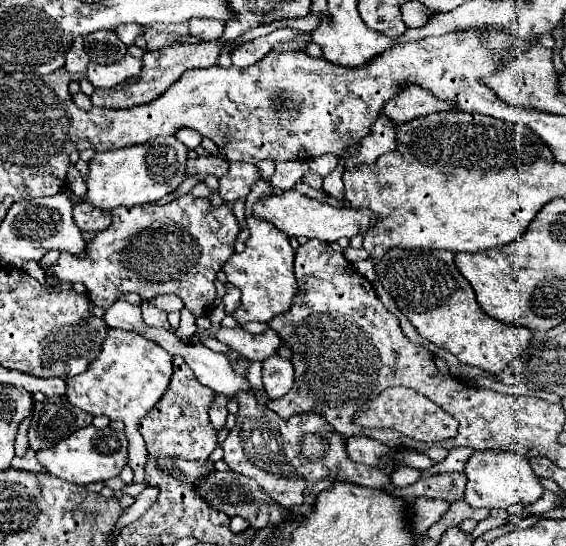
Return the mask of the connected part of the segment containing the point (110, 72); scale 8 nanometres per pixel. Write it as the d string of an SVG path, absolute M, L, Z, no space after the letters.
M126 55L122 61L112 63L112 65L90 63L90 67L86 71L86 79L90 79L90 83L94 87L114 87L114 85L138 75L140 67L142 67L140 59L134 59L132 55Z

